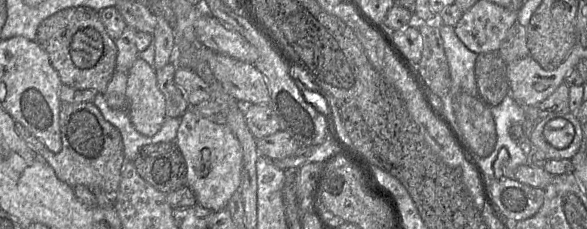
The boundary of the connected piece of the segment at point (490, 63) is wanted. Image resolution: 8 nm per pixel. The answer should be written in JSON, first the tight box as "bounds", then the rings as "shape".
{"bounds":[474,52,511,105],"shape":[[[498,52],[477,55],[474,68],[476,84],[479,96],[488,105],[496,105],[511,95],[506,66]]]}

